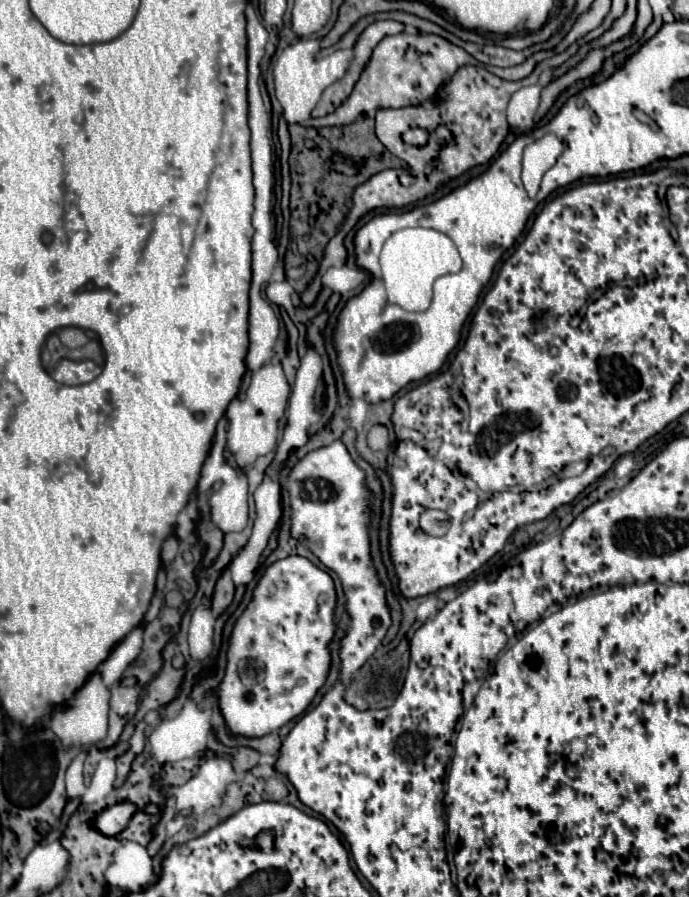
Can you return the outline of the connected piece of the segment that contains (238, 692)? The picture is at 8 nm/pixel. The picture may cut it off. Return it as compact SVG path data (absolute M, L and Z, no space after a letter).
M288 556L270 564L258 580L252 600L244 614L236 620L226 650L226 672L216 686L220 714L232 734L244 738L260 738L276 732L292 718L300 716L322 688L330 668L328 642L334 634L336 592L328 572L314 566L308 558Z

